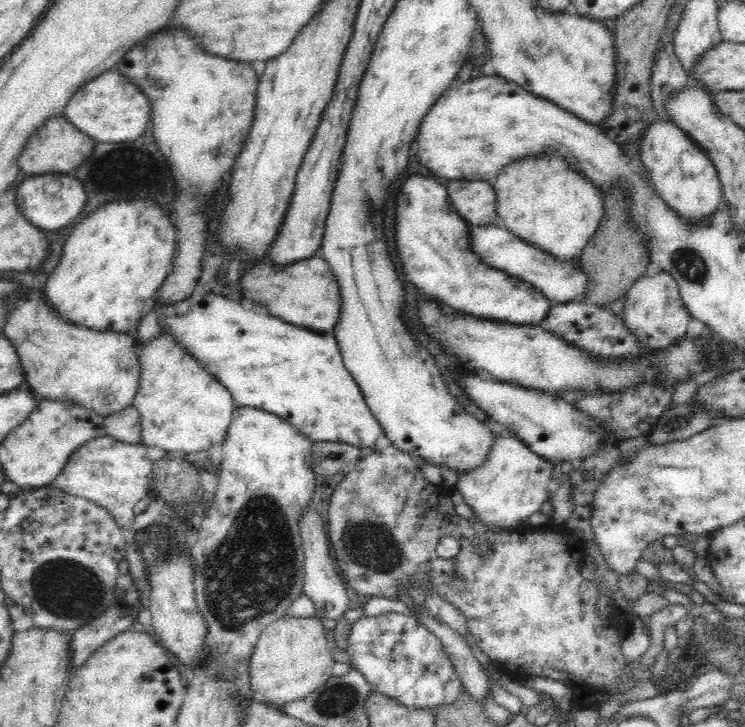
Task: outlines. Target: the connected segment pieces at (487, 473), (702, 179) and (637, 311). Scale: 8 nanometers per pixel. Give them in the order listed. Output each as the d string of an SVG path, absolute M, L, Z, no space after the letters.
M495 434L487 460L469 473L460 473L456 489L476 515L475 520L488 531L515 530L531 514L540 511L542 503L548 500L553 468L552 463L534 454L520 438Z
M654 120L639 138L638 159L668 207L684 221L696 225L709 218L723 202L723 188L708 155L670 121Z
M658 272L654 276L645 274L634 283L624 296L623 312L624 325L637 337L637 346L650 346L652 350L666 349L673 343L679 342L686 334L688 326L688 311L680 300L678 285L670 274Z

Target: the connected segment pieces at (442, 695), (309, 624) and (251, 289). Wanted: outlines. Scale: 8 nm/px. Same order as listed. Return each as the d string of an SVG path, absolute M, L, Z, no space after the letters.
M386 613L380 616L360 617L348 630L346 651L352 658L353 668L361 672L376 691L400 701L404 706L434 711L445 703L454 703L457 695L463 690L463 683L440 641L434 634L416 623L410 615Z
M318 616L312 618L282 617L268 625L260 634L258 642L252 648L252 656L248 658L248 680L254 696L262 696L270 707L279 709L280 706L296 700L308 698L331 677L334 666L334 652L330 650L330 642L324 637L324 628Z
M262 256L256 262L239 261L239 286L241 296L250 307L280 318L294 326L315 332L332 330L338 319L340 293L338 282L326 261L318 257L304 258L288 265L276 267L271 260Z

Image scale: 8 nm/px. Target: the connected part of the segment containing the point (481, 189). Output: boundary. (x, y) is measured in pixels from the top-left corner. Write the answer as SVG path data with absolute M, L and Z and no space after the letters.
M450 180L446 191L456 213L470 226L500 225L496 215L496 195L486 181Z

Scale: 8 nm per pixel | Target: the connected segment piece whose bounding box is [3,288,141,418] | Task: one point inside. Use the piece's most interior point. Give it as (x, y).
(99, 370)

